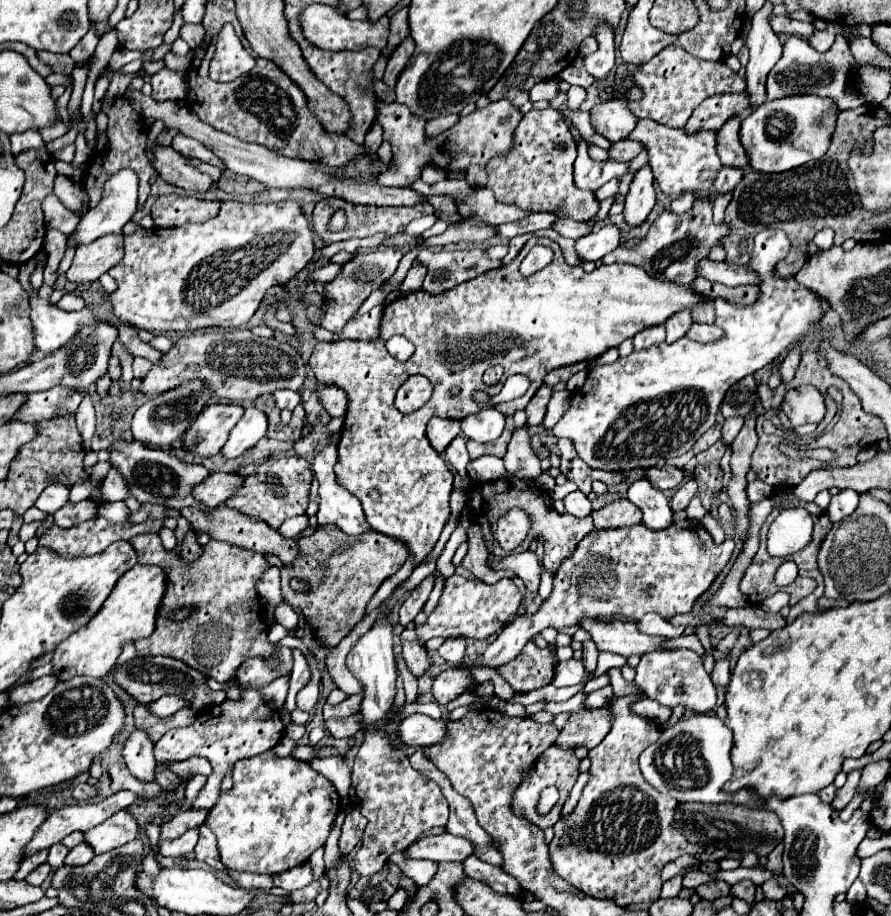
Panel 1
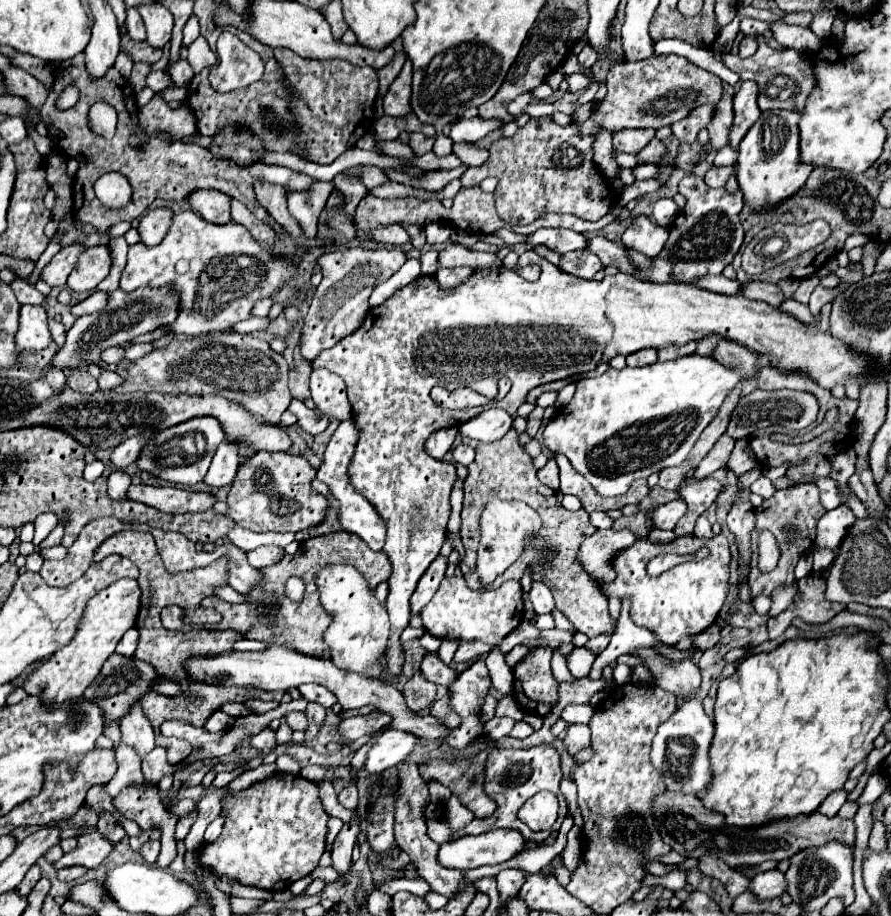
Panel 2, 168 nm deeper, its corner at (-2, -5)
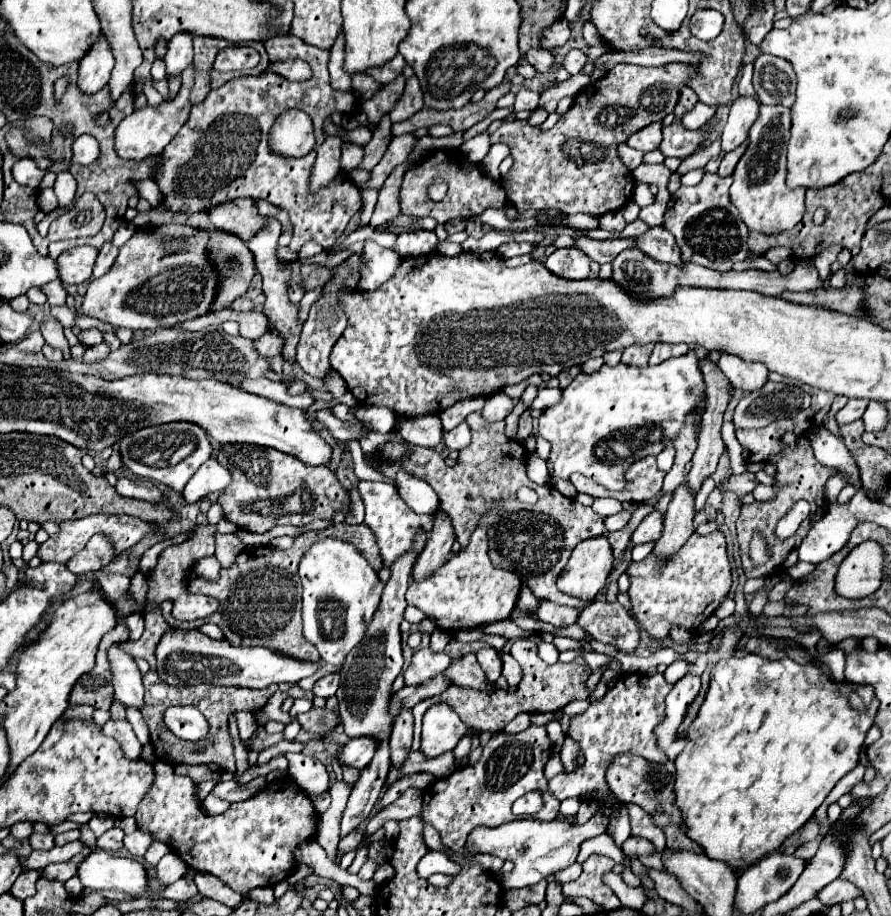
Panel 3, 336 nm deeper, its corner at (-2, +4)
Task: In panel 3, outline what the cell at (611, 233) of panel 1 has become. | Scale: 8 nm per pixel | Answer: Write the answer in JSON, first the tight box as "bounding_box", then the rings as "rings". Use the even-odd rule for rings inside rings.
{"bounding_box":[544,249,590,281],"rings":[[[556,249],[544,265],[550,269],[550,273],[562,279],[578,281],[590,277],[590,257],[586,257],[586,253],[580,249]]]}

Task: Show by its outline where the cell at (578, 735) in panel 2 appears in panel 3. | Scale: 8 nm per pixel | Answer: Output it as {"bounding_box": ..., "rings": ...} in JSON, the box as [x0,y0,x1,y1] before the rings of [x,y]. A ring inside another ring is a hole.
{"bounding_box":[560,737,578,773],"rings":[[[566,737],[564,747],[562,747],[562,755],[560,755],[564,772],[570,773],[576,769],[576,751],[578,751],[576,741],[572,741],[570,737]]]}

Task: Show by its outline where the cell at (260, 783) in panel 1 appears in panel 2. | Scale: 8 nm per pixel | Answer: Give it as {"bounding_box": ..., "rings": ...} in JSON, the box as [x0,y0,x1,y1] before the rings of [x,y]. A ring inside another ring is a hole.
{"bounding_box":[200,772,328,892],"rings":[[[276,772],[270,778],[254,782],[248,788],[226,796],[222,800],[222,814],[226,816],[222,834],[212,844],[204,844],[200,848],[200,864],[220,874],[228,874],[246,886],[256,886],[272,892],[286,890],[292,882],[308,876],[324,854],[328,814],[322,808],[318,786],[302,776]]]}

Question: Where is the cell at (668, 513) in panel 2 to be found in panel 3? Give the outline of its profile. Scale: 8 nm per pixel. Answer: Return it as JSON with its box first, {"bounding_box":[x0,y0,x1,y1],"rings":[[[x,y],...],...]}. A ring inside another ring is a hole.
{"bounding_box":[630,511,664,547],"rings":[[[652,511],[652,513],[640,523],[640,527],[634,531],[634,535],[632,535],[632,539],[630,539],[630,547],[658,541],[658,537],[662,535],[662,521],[664,521],[664,515],[660,515],[658,511]]]}

